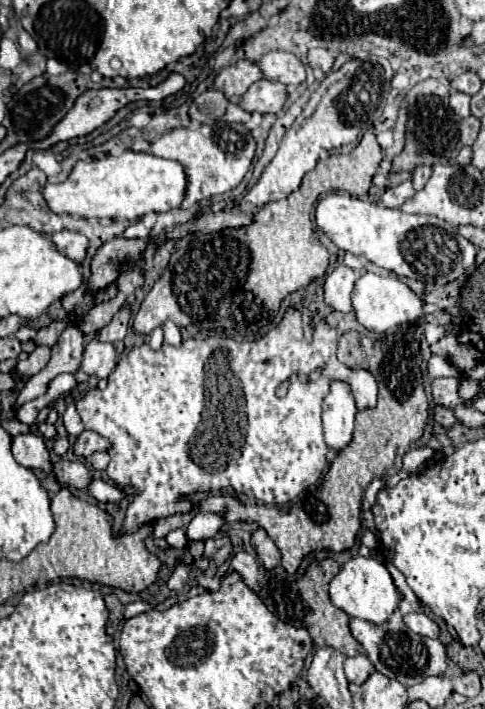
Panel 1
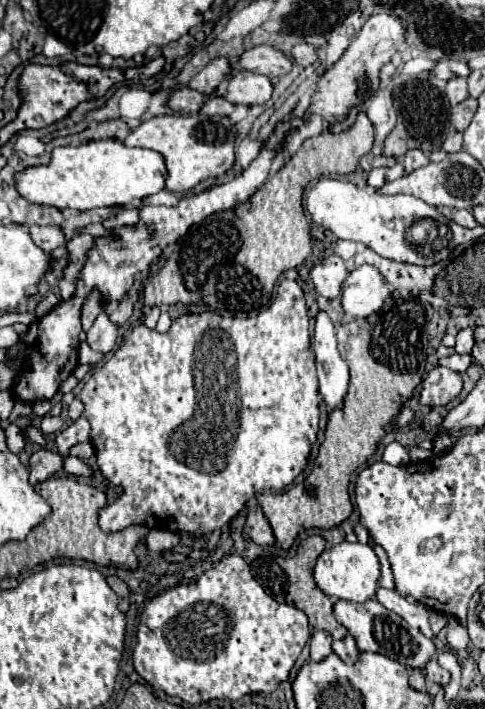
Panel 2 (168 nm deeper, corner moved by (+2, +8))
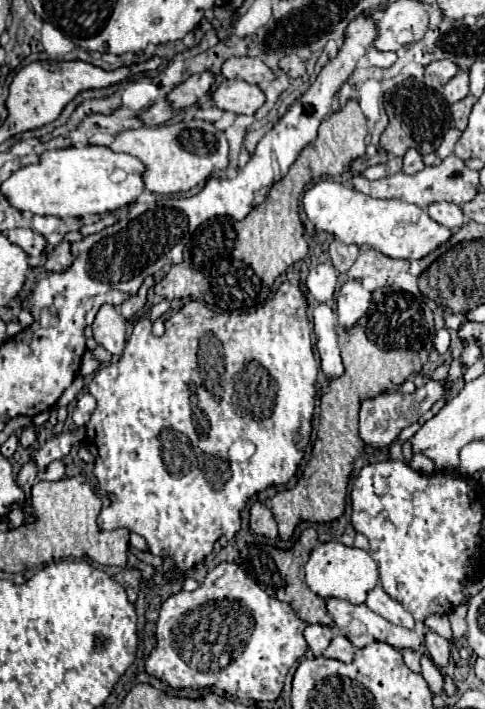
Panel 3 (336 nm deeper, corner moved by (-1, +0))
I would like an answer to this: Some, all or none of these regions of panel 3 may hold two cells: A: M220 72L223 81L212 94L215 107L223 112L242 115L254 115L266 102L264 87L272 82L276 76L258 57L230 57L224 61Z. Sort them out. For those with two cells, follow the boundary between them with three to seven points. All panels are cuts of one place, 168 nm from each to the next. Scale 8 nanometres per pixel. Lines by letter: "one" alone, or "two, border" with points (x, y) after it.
A: two, border (223, 78), (241, 79), (261, 86)

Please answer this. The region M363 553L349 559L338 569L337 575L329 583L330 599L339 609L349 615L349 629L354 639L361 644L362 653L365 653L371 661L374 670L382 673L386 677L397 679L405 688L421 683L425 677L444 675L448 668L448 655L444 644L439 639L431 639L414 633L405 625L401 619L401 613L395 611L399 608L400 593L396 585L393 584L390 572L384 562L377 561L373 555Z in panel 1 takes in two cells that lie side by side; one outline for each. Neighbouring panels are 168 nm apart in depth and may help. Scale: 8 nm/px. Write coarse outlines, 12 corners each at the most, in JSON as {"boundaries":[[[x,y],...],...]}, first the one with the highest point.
{"boundaries":[[[363,553],[329,583],[349,618],[382,625],[400,593],[384,562]],[[394,613],[349,629],[374,670],[405,688],[444,675],[439,639]]]}

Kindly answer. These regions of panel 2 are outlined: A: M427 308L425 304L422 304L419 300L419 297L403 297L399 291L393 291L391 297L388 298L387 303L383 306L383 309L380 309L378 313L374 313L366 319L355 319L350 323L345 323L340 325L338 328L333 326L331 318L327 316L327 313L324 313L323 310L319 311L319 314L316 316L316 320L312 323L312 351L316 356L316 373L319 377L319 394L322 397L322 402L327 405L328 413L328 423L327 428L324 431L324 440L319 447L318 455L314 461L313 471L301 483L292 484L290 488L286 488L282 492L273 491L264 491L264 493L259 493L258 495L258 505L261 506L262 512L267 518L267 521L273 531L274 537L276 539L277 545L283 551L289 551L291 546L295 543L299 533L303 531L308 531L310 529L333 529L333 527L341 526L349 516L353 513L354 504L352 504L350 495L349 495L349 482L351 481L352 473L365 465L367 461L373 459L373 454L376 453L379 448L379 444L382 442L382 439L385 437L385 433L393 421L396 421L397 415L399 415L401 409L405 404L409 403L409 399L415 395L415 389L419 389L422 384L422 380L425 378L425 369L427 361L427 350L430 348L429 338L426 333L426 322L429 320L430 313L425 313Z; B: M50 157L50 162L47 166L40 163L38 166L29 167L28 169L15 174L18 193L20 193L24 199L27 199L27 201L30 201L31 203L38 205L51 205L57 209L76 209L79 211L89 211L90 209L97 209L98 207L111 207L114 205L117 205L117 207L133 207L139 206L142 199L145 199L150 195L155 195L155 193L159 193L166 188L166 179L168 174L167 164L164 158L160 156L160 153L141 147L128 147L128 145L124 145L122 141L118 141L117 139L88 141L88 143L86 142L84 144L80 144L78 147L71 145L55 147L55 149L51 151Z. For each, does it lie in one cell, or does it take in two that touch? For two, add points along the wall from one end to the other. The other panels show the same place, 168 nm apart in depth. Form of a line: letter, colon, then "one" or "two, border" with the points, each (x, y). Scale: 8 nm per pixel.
A: two, border (336, 328), (337, 350), (346, 362), (349, 381), (342, 407), (330, 412)
B: one

